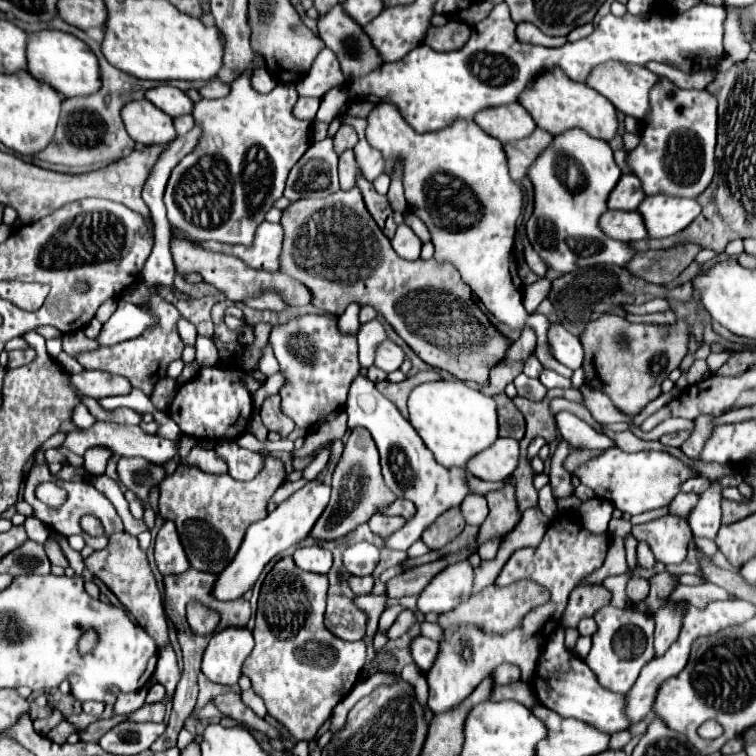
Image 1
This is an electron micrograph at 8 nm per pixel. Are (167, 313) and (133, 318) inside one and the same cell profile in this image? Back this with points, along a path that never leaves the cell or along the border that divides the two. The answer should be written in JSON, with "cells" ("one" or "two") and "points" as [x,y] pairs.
{"cells":"two","points":[[100,346],[113,347],[118,343],[135,339],[144,334],[148,327],[155,326],[155,316],[151,312],[143,310],[140,305]]}

